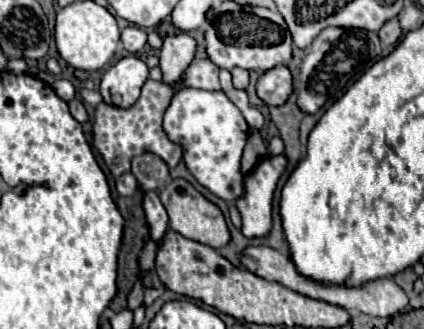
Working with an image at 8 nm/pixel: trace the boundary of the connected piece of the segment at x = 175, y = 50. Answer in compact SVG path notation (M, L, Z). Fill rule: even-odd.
M188 33L166 37L160 49L160 67L150 69L150 77L156 81L162 77L162 83L174 83L192 63L194 53L196 53L196 43Z

